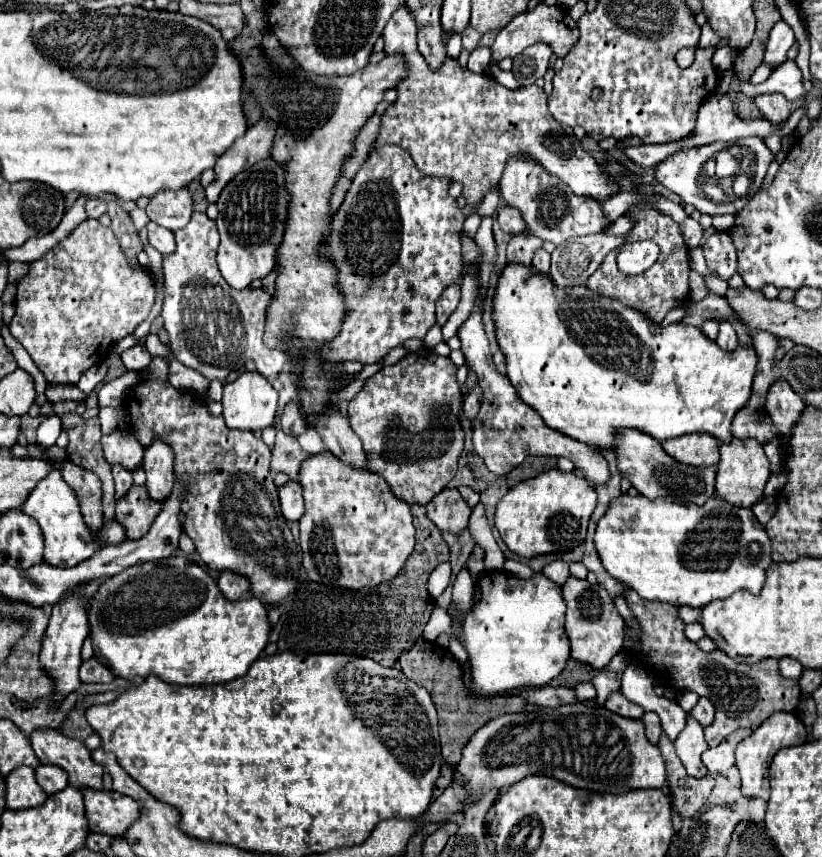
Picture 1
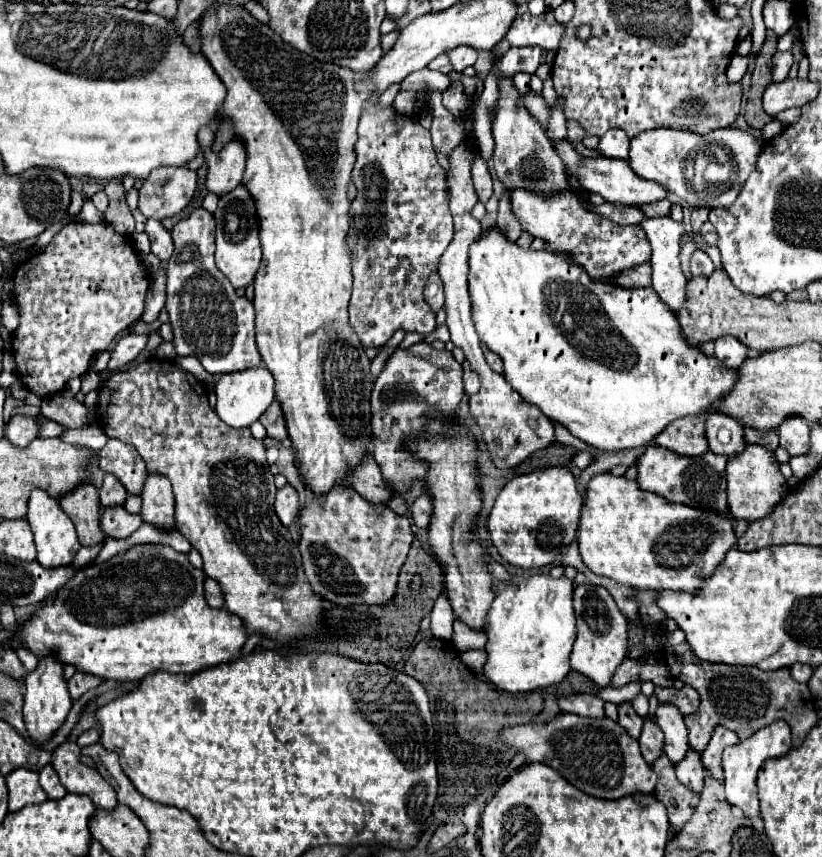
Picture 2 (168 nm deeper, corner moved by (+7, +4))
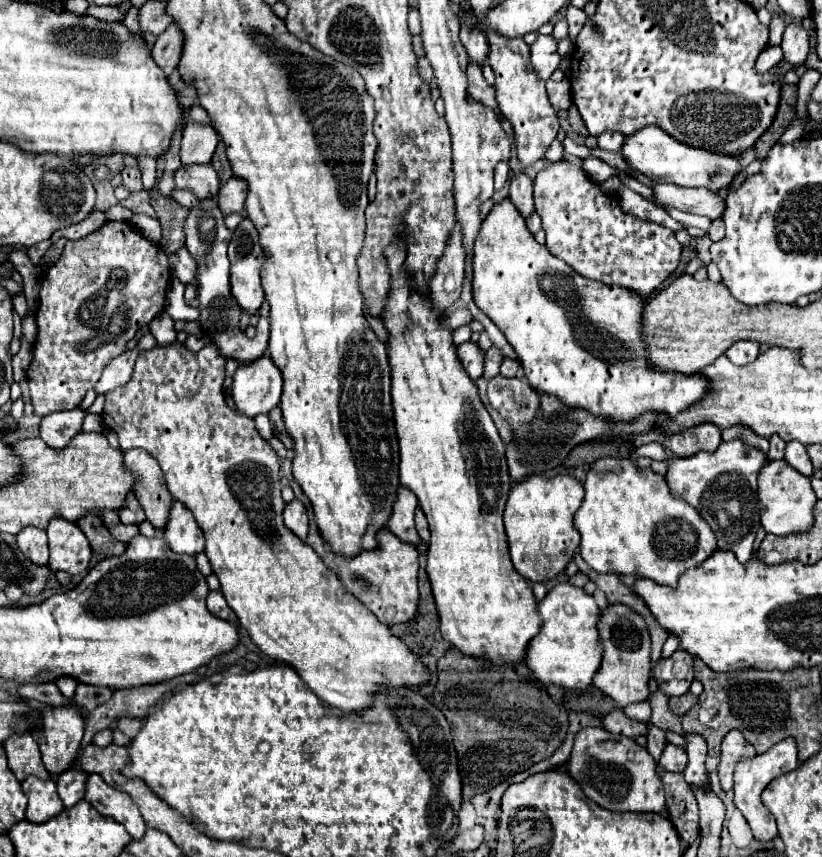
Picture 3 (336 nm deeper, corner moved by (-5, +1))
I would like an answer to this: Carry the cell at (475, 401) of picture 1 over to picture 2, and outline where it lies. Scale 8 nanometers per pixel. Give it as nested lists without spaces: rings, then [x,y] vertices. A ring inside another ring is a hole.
[[[464,361],[464,391],[466,395],[472,395],[480,389],[480,379],[478,379],[478,373],[474,369],[470,369],[470,363]]]

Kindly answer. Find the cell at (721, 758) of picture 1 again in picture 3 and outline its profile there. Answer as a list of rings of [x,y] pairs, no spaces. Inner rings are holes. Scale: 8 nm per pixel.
[[[728,732],[728,736],[722,740],[720,748],[720,766],[718,766],[718,776],[720,776],[720,786],[722,790],[732,788],[732,772],[736,766],[736,760],[740,758],[752,758],[756,756],[756,750],[752,744],[748,744],[742,736],[742,732]]]

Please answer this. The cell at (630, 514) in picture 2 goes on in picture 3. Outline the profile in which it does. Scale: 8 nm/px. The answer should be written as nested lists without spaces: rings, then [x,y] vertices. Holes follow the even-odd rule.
[[[604,458],[590,466],[584,482],[584,502],[574,516],[574,524],[582,536],[580,554],[600,574],[636,574],[650,578],[658,584],[676,586],[678,578],[688,570],[700,566],[716,548],[716,536],[706,520],[680,498],[672,498],[664,476],[654,474],[650,468],[640,470],[626,458]]]

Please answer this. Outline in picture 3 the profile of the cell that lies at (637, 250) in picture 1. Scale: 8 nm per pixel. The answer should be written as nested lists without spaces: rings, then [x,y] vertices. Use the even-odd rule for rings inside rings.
[[[566,160],[536,174],[534,204],[546,232],[546,248],[590,280],[652,296],[678,268],[682,246],[672,230],[628,216],[620,208],[616,194],[602,194],[584,170]]]

